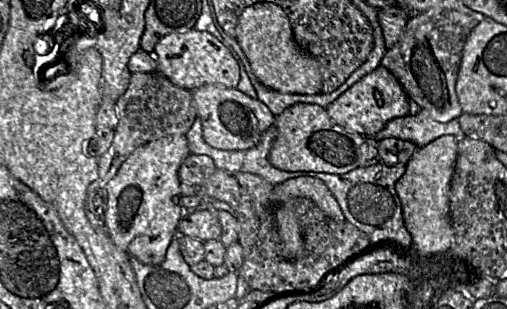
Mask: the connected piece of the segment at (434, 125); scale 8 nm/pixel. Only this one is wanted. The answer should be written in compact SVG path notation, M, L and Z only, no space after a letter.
M421 109L416 116L407 115L390 120L373 138L378 142L385 138L397 138L410 141L421 148L444 135L453 135L458 141L466 137L458 118L440 123L426 109Z

